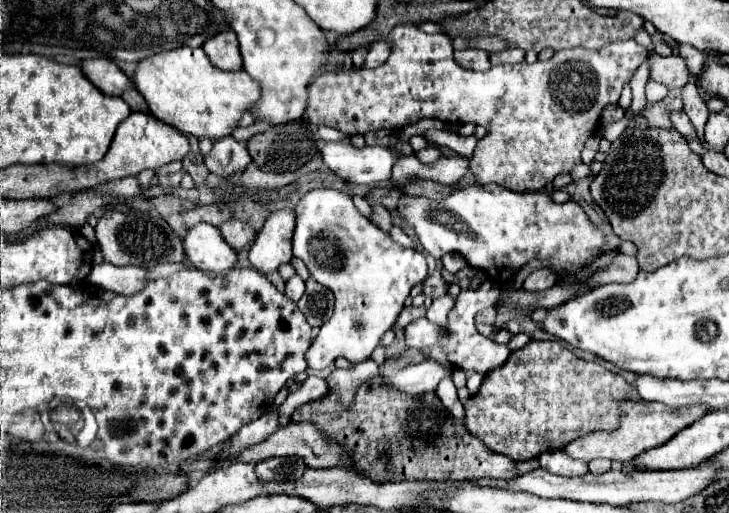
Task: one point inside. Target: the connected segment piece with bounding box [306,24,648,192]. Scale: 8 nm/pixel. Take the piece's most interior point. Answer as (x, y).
(538, 116)

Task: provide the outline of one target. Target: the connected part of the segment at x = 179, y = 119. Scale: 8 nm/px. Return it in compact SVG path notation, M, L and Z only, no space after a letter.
M190 46L160 52L144 62L138 62L138 72L132 82L140 88L150 112L158 120L172 124L184 134L208 138L212 142L230 136L242 114L260 100L260 84L248 78L248 72L224 72L208 60L202 48Z

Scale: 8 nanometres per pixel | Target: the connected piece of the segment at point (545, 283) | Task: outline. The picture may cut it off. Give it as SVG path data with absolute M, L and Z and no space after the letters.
M538 268L538 270L530 272L528 278L524 280L524 290L528 290L528 292L542 292L546 288L552 288L556 284L556 280L558 280L558 276L552 270Z

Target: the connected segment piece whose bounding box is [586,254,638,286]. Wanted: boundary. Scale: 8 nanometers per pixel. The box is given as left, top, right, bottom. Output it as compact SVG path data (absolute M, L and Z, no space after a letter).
M618 254L608 268L598 270L586 284L602 286L610 282L634 282L636 276L638 276L638 260L634 256Z

